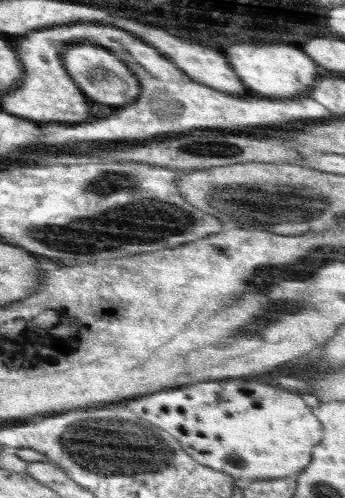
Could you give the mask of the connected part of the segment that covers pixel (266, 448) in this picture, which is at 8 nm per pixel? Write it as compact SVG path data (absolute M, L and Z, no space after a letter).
M248 380L200 382L184 386L180 390L165 389L160 393L137 397L124 406L142 416L142 420L148 420L154 426L160 426L166 432L170 432L170 435L180 442L182 449L199 464L237 479L259 481L298 474L304 466L308 466L312 448L322 440L320 422L312 414L310 406L296 392L286 392L282 388L274 388L264 382L248 382Z

